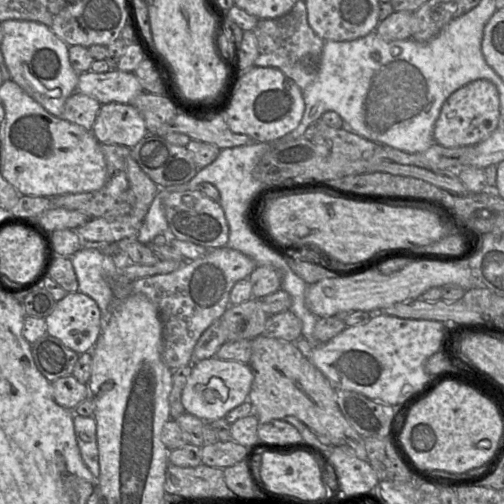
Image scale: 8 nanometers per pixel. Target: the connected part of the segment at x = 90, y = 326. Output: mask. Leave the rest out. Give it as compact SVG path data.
M67 292L59 301L56 301L52 312L45 317L46 333L58 338L71 350L83 354L92 348L103 330L103 315L97 303L88 295L76 292Z

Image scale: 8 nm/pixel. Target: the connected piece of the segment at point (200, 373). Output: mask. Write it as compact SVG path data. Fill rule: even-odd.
M211 357L191 364L191 373L182 389L181 403L186 413L204 422L224 418L228 412L248 400L253 373L247 363Z

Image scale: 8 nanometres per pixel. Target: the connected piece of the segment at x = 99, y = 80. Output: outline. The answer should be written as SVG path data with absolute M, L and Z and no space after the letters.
M115 68L105 73L79 73L77 91L103 105L112 102L127 104L144 90L134 72Z

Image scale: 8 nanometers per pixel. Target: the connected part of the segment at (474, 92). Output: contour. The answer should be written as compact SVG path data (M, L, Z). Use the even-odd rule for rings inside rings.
M473 81L455 91L443 104L434 127L435 143L446 148L475 146L500 127L500 98L494 83Z

